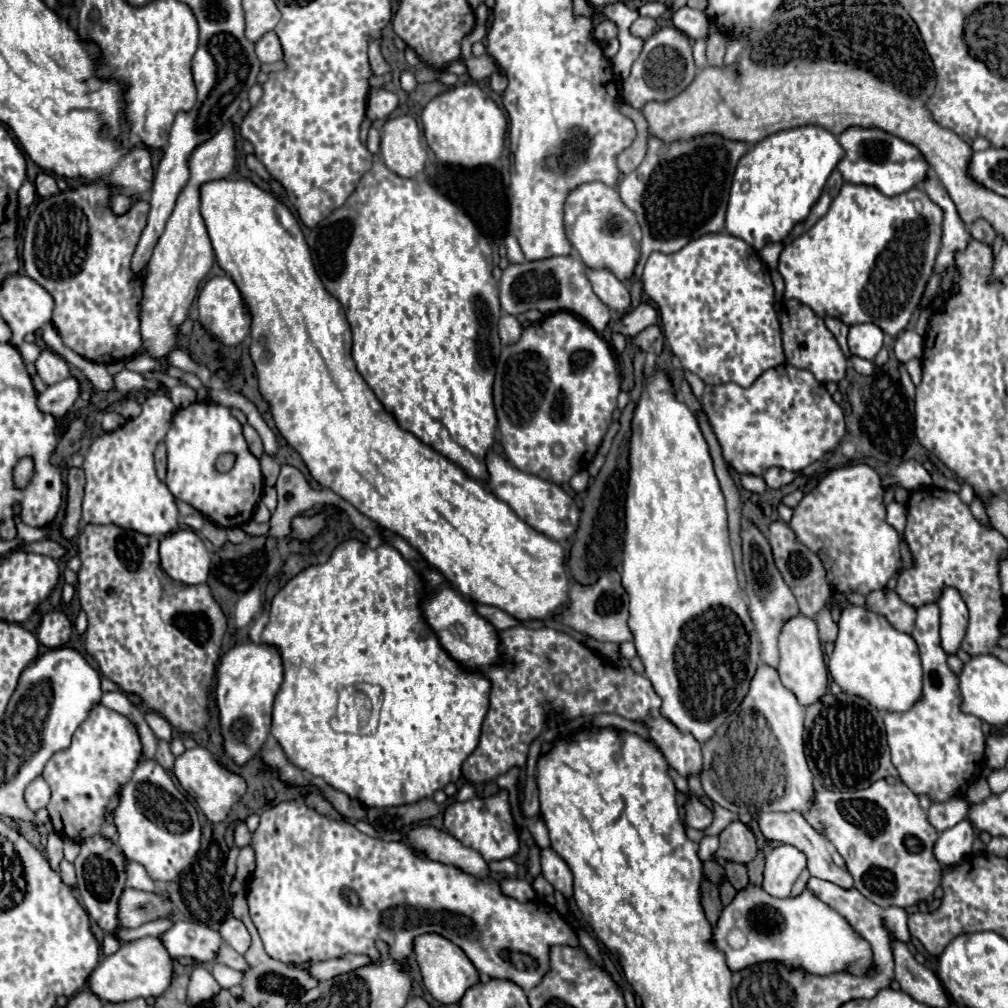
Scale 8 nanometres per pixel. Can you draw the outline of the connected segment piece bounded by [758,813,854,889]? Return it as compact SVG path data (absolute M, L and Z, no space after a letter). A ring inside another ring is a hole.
M760 813L758 825L768 841L780 841L780 843L790 843L790 845L798 847L808 857L808 869L810 869L812 877L818 877L822 881L830 881L842 889L854 887L852 875L846 869L834 865L830 851L828 851L828 841L800 813Z

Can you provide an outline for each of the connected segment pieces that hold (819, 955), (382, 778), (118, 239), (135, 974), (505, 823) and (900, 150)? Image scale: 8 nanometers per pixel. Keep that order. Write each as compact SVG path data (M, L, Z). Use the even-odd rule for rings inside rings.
M748 883L744 889L736 891L736 897L722 909L720 919L712 929L712 943L726 955L726 963L732 971L768 961L782 963L788 969L802 969L812 975L832 975L840 971L868 975L876 971L870 943L808 887L796 897L778 899L768 895L762 887ZM734 929L746 939L740 949L734 949L728 939Z
M348 539L348 541L340 543L332 551L330 559L324 565L306 567L296 577L292 577L272 599L270 623L266 625L266 629L262 633L262 643L276 645L280 649L280 655L282 655L282 661L284 661L284 683L282 683L282 687L280 687L276 699L274 699L272 735L282 745L286 757L292 763L296 763L300 769L306 769L308 773L312 773L316 777L322 777L330 787L334 787L338 791L344 791L344 793L352 793L352 797L358 797L360 801L364 801L366 807L392 807L392 805L406 805L406 803L416 803L416 801L420 801L424 797L432 797L434 791L444 789L448 783L454 783L454 781L460 779L460 769L462 769L464 759L478 745L482 719L484 719L484 715L488 711L490 681L488 681L484 671L470 671L470 669L462 667L440 645L436 633L426 623L424 613L420 609L420 601L424 597L424 591L426 591L422 575L390 543L382 543L376 549L366 547L366 545L368 543L362 543L358 539ZM356 683L372 683L372 685L380 685L384 689L380 725L378 725L378 731L374 735L370 735L370 737L364 737L364 735L342 735L342 733L336 733L330 727L330 721L334 717L340 691L344 687L356 685Z
M82 183L76 189L66 189L66 191L60 191L60 193L52 195L52 197L46 197L46 199L38 201L36 207L34 207L34 211L30 213L30 217L26 221L26 227L24 227L24 249L22 249L22 267L24 267L24 273L28 277L32 277L36 283L40 283L52 295L52 299L56 303L54 315L52 315L52 323L58 329L64 345L70 347L72 351L76 351L78 355L82 355L84 359L90 359L94 363L104 363L104 365L118 363L118 361L128 361L134 355L146 353L144 343L142 343L142 335L140 335L140 303L138 303L142 299L142 293L144 293L144 277L146 277L146 271L142 271L140 275L134 275L132 273L132 267L130 267L130 261L132 261L134 249L138 245L138 239L140 239L140 235L142 235L142 231L146 227L150 205L148 205L146 199L136 199L124 215L116 215L110 209L112 191L114 189L110 185L106 185L106 183Z
M144 937L138 941L122 943L120 949L104 957L90 975L90 991L96 993L102 1001L130 1001L136 997L160 997L172 983L174 967L168 951L158 937Z
M500 791L498 795L486 797L486 799L474 797L464 803L454 801L444 811L444 827L452 835L456 835L456 839L462 845L474 847L486 861L498 861L498 859L506 859L506 857L512 857L514 853L518 853L518 833L514 827L514 819L510 815L506 791Z
M848 127L838 135L840 145L846 155L838 161L836 169L842 173L848 183L862 183L880 189L884 195L900 195L912 187L916 187L926 177L926 161L920 151L906 141L900 141L896 135L890 135L876 127Z

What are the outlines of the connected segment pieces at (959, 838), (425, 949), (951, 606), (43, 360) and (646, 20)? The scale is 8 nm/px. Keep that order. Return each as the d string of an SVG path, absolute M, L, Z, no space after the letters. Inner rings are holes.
M962 819L954 827L940 833L934 847L936 859L944 867L958 865L972 855L972 841L974 841L974 827L968 819Z
M424 933L414 937L414 955L416 955L416 963L420 967L426 989L436 1001L444 1005L458 1003L460 997L466 993L466 989L480 981L476 967L468 961L464 951L458 945L452 945L452 941L448 941L438 933Z
M944 589L938 599L940 607L940 645L946 655L954 655L960 649L960 643L968 627L968 609L956 589Z
M44 349L40 353L40 357L36 359L36 373L40 375L40 379L46 385L54 385L54 383L64 381L64 379L70 377L68 363L58 353L54 353L50 349Z
M638 17L638 19L630 25L630 33L632 33L634 37L646 39L646 37L652 35L654 27L656 27L656 21L654 21L652 17Z

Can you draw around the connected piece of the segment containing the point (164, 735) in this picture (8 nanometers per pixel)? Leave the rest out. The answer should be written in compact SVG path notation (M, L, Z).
M146 711L146 713L144 713L144 719L146 719L146 723L150 725L150 729L154 731L154 735L156 735L158 739L164 739L164 741L172 739L172 727L170 727L170 723L168 723L160 713L156 713L156 711Z

